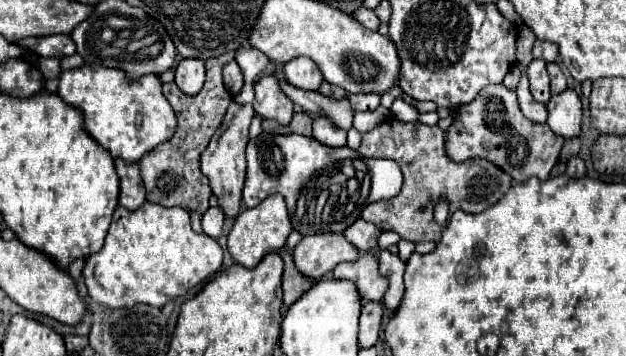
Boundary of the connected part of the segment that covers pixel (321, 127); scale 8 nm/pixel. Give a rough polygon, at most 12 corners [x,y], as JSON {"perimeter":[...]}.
{"perimeter":[[331,119],[313,121],[313,137],[327,147],[347,145],[347,131]]}

